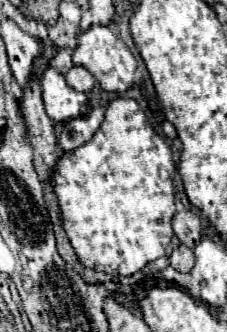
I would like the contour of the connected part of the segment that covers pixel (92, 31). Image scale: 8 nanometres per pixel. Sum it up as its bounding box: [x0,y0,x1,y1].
[72,25,136,93]

